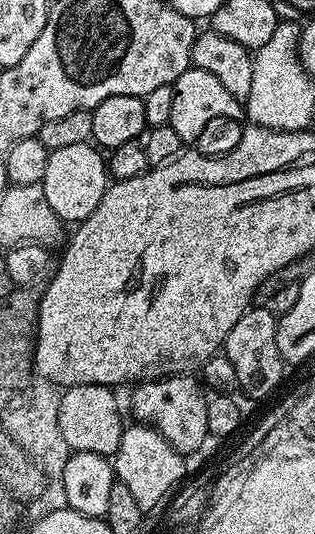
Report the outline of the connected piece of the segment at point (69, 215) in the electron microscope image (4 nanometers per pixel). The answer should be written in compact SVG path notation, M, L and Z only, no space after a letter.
M84 142L50 150L41 187L47 196L47 204L55 208L55 216L59 216L62 223L80 224L99 208L99 200L103 200L110 182L106 155L96 145Z

